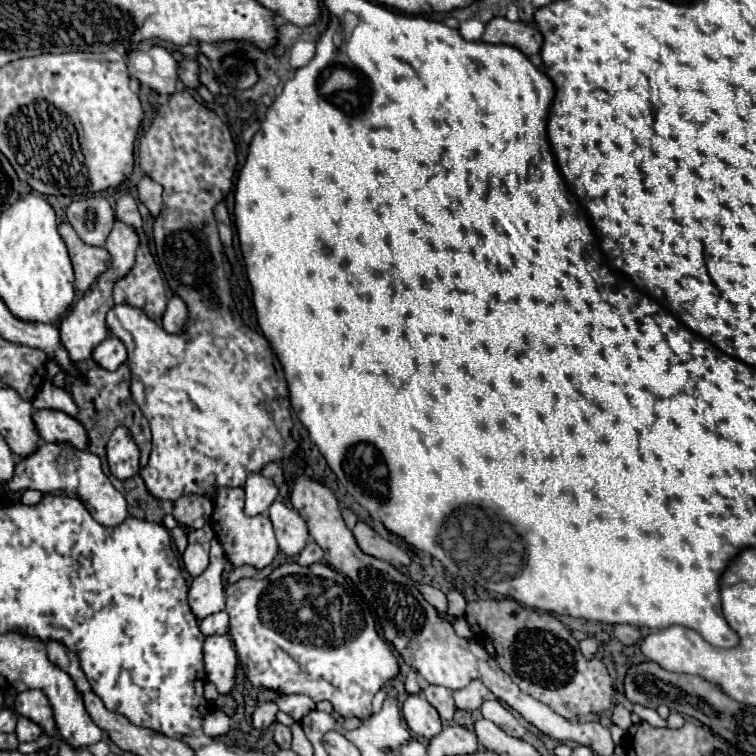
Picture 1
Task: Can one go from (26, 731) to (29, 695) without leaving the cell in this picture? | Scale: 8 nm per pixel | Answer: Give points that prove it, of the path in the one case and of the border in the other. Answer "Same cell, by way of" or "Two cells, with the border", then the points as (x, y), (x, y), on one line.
Two cells, with the border (19, 716), (24, 716), (24, 718), (32, 720), (32, 722), (38, 724), (38, 726), (42, 728), (43, 733)

